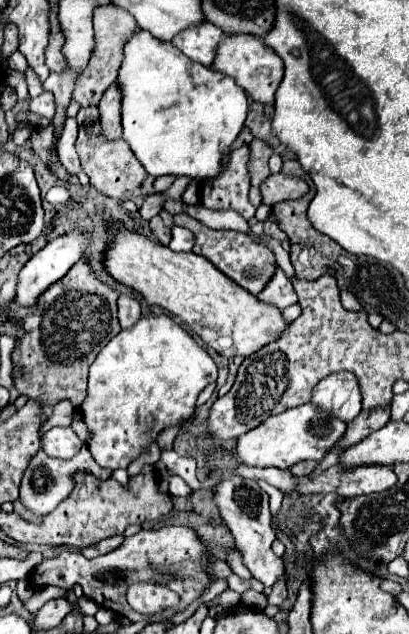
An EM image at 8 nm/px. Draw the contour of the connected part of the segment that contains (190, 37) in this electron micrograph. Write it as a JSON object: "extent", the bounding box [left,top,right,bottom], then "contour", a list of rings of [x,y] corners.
{"extent":[171,22,223,66],"contour":[[[201,22],[201,26],[191,26],[189,30],[181,30],[171,42],[191,60],[201,62],[203,66],[211,66],[215,56],[215,46],[221,42],[223,30],[213,26],[211,22]]]}

